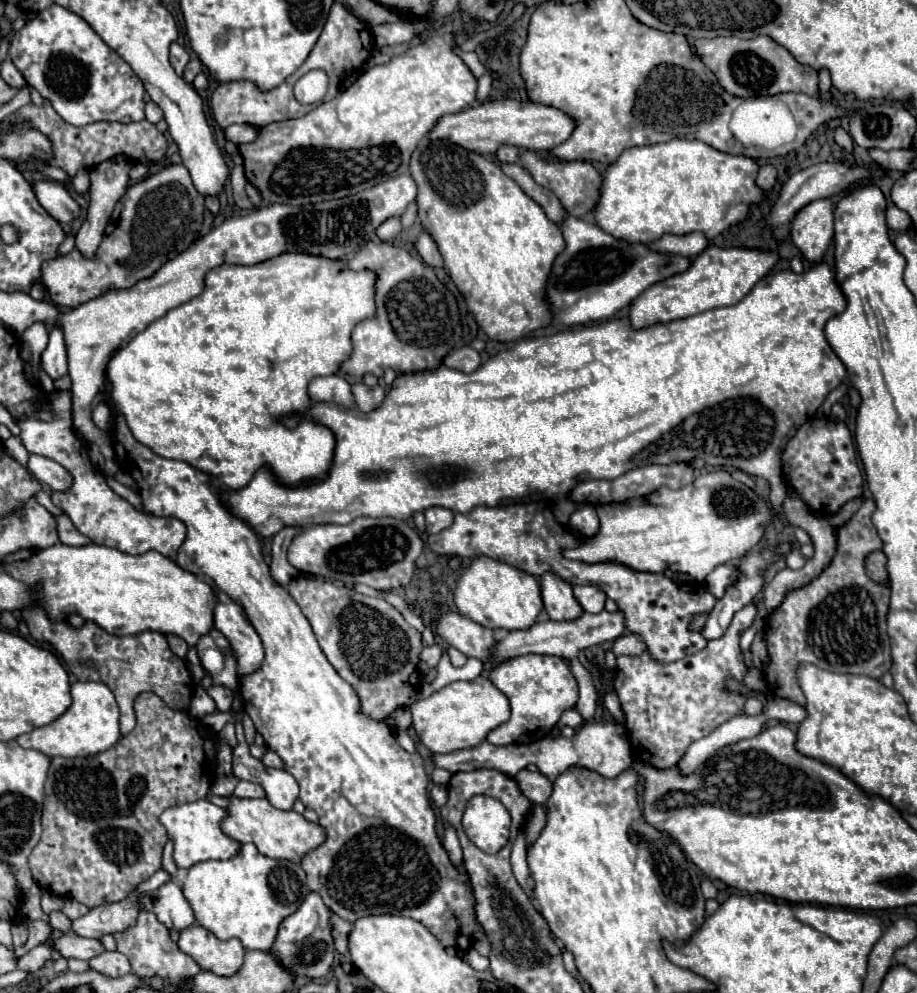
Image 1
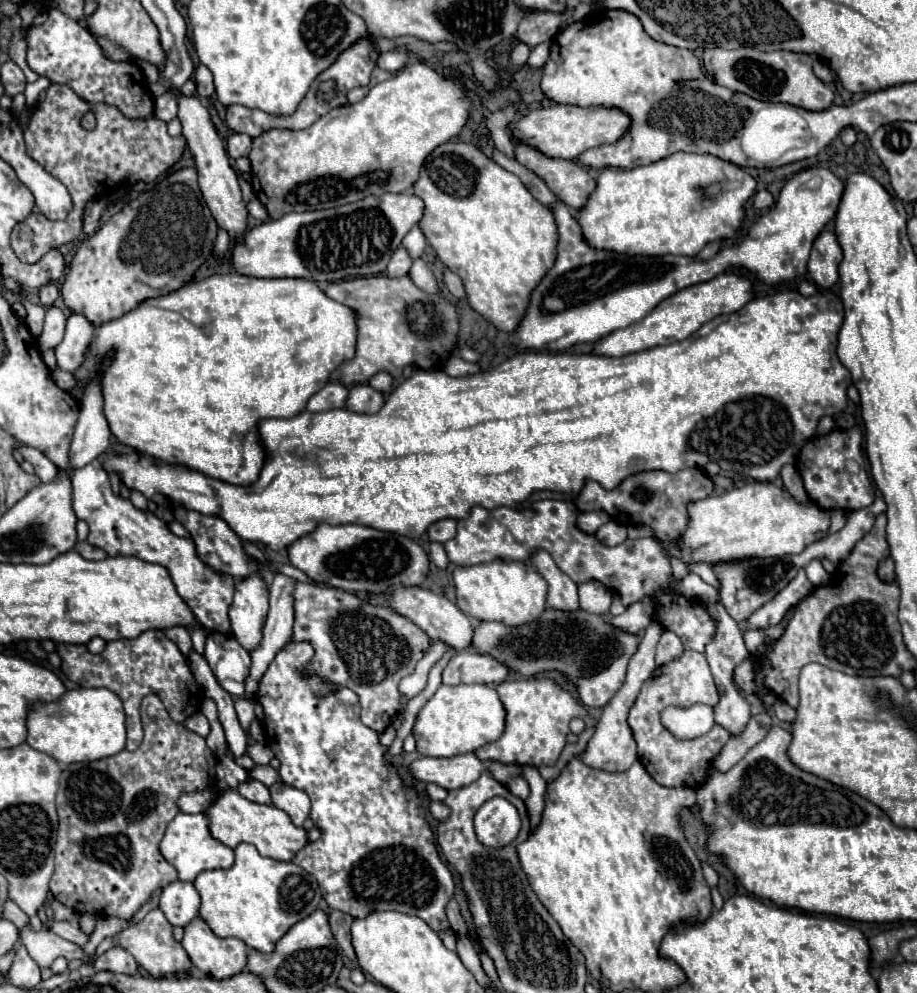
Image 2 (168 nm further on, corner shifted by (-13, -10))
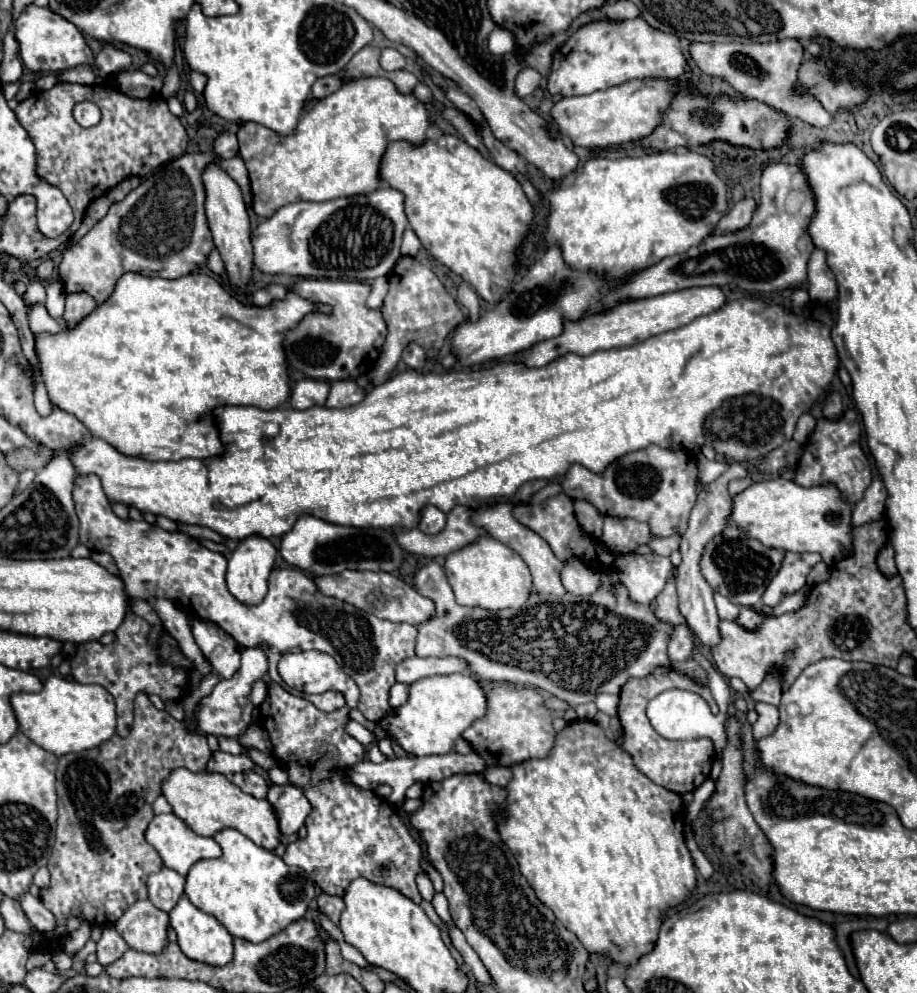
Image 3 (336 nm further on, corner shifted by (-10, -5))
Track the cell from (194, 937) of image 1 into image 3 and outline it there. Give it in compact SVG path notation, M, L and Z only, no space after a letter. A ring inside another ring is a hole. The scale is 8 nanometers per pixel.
M186 895L180 897L180 901L178 901L176 907L168 913L168 917L170 917L172 929L174 929L176 935L178 935L178 945L180 945L182 953L184 953L188 959L202 961L202 963L216 965L216 967L222 967L222 965L226 965L226 963L232 961L232 951L234 951L232 935L226 931L226 927L224 927L218 919L214 919L212 915L208 915L208 913L200 911L198 907L194 907Z

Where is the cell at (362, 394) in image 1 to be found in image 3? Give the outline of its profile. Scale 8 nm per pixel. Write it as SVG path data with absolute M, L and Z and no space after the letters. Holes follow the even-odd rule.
M332 381L326 407L356 405L358 401L362 401L362 397L364 397L364 389L358 387L354 381Z

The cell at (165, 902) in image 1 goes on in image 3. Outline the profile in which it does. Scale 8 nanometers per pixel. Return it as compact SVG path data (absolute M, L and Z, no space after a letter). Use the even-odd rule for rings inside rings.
M162 867L158 873L152 873L148 877L146 885L148 885L148 899L158 909L168 913L178 903L178 897L184 893L186 879L180 873Z

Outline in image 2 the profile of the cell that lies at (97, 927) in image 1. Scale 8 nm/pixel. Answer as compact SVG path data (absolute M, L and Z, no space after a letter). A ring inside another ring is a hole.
M53 922L51 932L65 938L65 940L69 940L69 942L79 944L79 946L85 946L89 942L89 936L79 926L73 926L69 922Z

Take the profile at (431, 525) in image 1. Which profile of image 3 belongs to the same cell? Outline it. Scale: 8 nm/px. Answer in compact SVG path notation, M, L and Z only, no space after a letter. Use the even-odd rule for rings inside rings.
M434 505L422 507L422 511L420 511L420 521L418 521L418 529L420 529L422 533L426 533L426 535L436 535L436 533L440 533L440 531L444 529L444 525L446 525L446 515L444 515L440 509L436 509Z

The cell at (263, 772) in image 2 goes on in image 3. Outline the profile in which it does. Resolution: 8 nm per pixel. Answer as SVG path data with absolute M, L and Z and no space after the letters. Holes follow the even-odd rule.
M214 751L208 761L208 771L222 773L222 775L246 773L250 769L254 769L254 761L248 755L232 755L224 751Z

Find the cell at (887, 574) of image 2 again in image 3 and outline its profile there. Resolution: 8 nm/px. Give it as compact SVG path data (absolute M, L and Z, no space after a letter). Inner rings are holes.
M890 541L880 549L878 553L878 567L880 571L886 575L886 577L894 577L898 573L896 569L896 563L894 563L894 549L890 545Z

